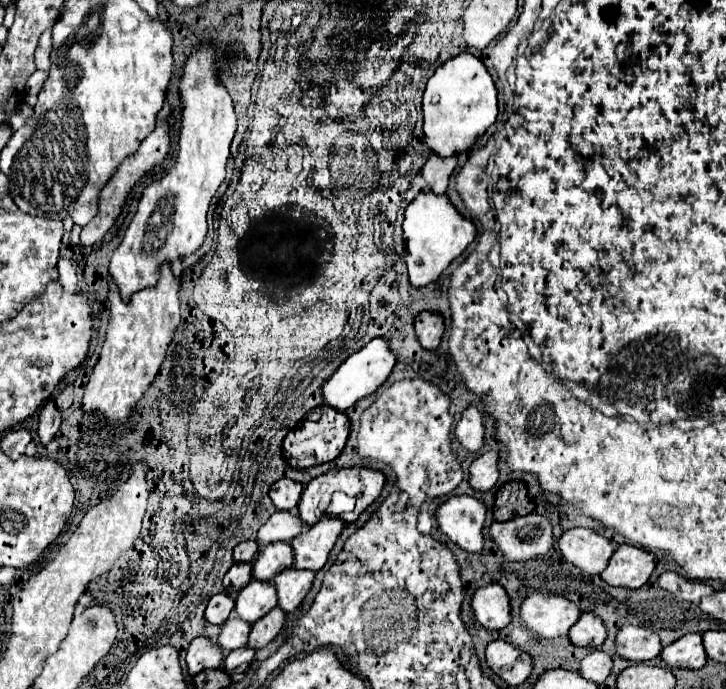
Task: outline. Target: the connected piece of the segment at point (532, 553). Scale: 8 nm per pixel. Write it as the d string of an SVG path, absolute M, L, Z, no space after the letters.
M530 513L490 525L490 539L500 547L504 561L528 561L552 547L552 525L546 517Z

